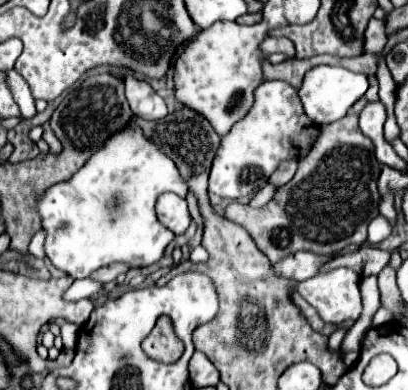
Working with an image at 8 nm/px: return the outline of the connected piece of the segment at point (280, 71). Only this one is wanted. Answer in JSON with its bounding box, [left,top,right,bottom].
[262,56,321,88]

